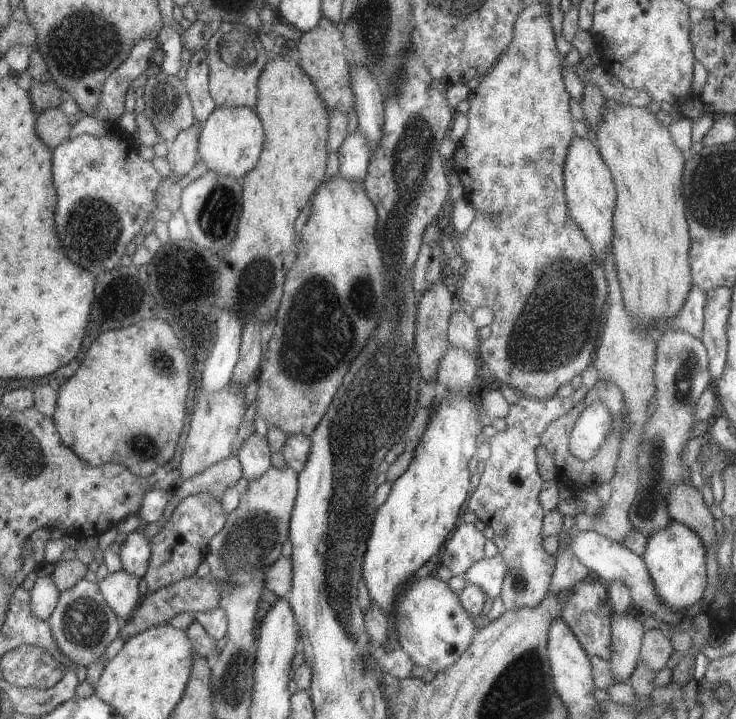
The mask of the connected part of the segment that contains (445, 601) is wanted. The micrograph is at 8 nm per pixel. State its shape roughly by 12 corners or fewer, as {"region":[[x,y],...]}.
{"region":[[414,573],[392,612],[426,672],[456,662],[477,631],[457,594]]}

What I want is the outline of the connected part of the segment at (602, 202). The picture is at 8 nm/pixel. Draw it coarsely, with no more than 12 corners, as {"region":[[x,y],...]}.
{"region":[[574,137],[568,210],[597,261],[611,252],[616,187],[598,147]]}

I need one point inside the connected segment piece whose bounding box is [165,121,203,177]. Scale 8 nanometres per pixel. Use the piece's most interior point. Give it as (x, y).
(183, 153)

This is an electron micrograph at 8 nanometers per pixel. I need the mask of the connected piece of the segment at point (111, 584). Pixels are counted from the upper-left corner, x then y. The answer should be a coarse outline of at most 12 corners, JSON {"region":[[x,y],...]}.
{"region":[[121,569],[97,584],[117,618],[142,599],[140,579]]}

